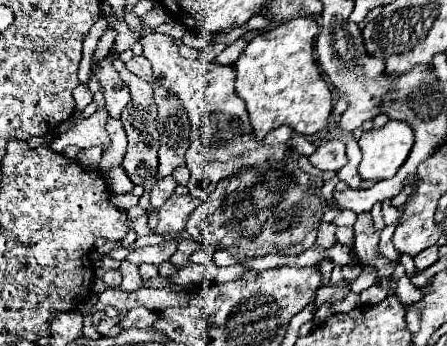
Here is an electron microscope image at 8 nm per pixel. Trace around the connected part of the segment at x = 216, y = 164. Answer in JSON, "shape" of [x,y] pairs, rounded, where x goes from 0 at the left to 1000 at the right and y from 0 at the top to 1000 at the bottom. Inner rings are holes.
{"shape":[[[336,95],[313,113],[320,162],[340,182],[349,234],[394,269],[412,298],[430,361],[430,431],[416,436],[416,483],[425,494],[425,564],[461,581],[492,517],[528,506],[541,483],[586,483],[595,465],[631,465],[649,431],[658,379],[649,367],[617,373],[613,396],[577,408],[555,350],[550,298],[523,263],[523,194],[492,182],[452,182],[443,171],[407,171],[385,107]]]}

